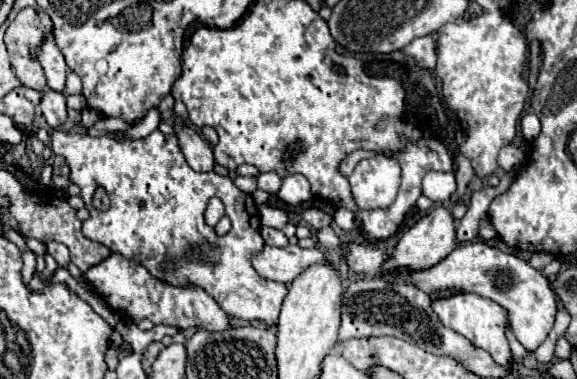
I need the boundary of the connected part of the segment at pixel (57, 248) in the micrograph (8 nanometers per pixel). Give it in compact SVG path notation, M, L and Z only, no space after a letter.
M48 241L46 243L50 255L58 261L60 267L66 267L70 263L70 255L68 255L68 247L64 247L62 243L56 243L56 241Z

